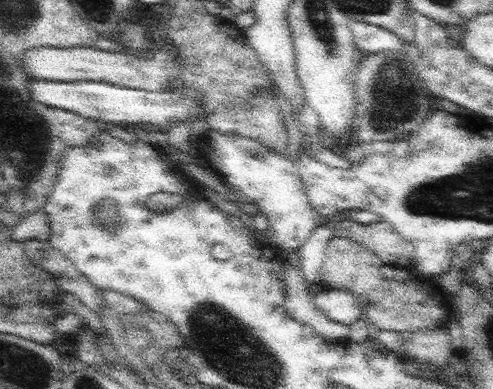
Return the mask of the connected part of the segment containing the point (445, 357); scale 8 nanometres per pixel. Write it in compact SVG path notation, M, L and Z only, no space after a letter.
M449 322L433 328L411 332L409 340L403 340L403 358L401 360L415 360L419 366L447 366L449 358L455 354L451 348L451 336L447 334Z

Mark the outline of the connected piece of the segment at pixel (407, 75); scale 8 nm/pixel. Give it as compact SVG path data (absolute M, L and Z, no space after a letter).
M375 52L367 54L357 72L357 86L355 86L355 120L353 120L353 134L351 134L351 148L373 144L373 142L399 142L407 140L413 134L429 112L429 100L425 84L419 78L413 62L405 52Z

